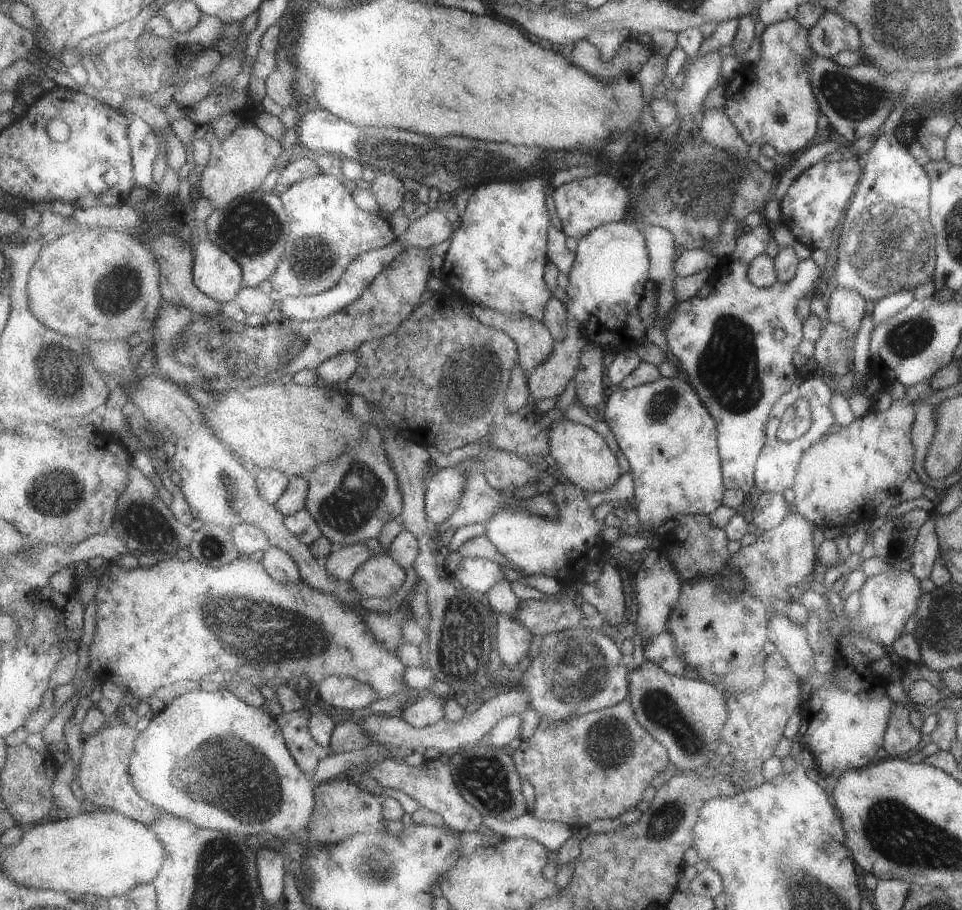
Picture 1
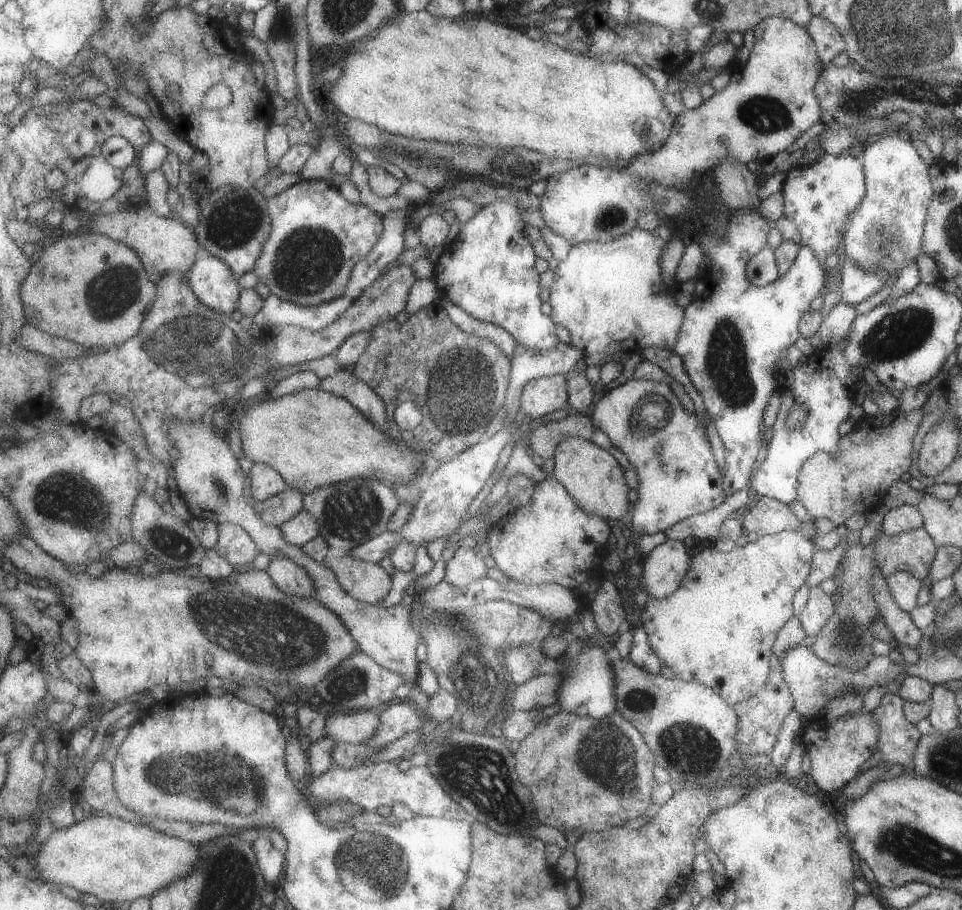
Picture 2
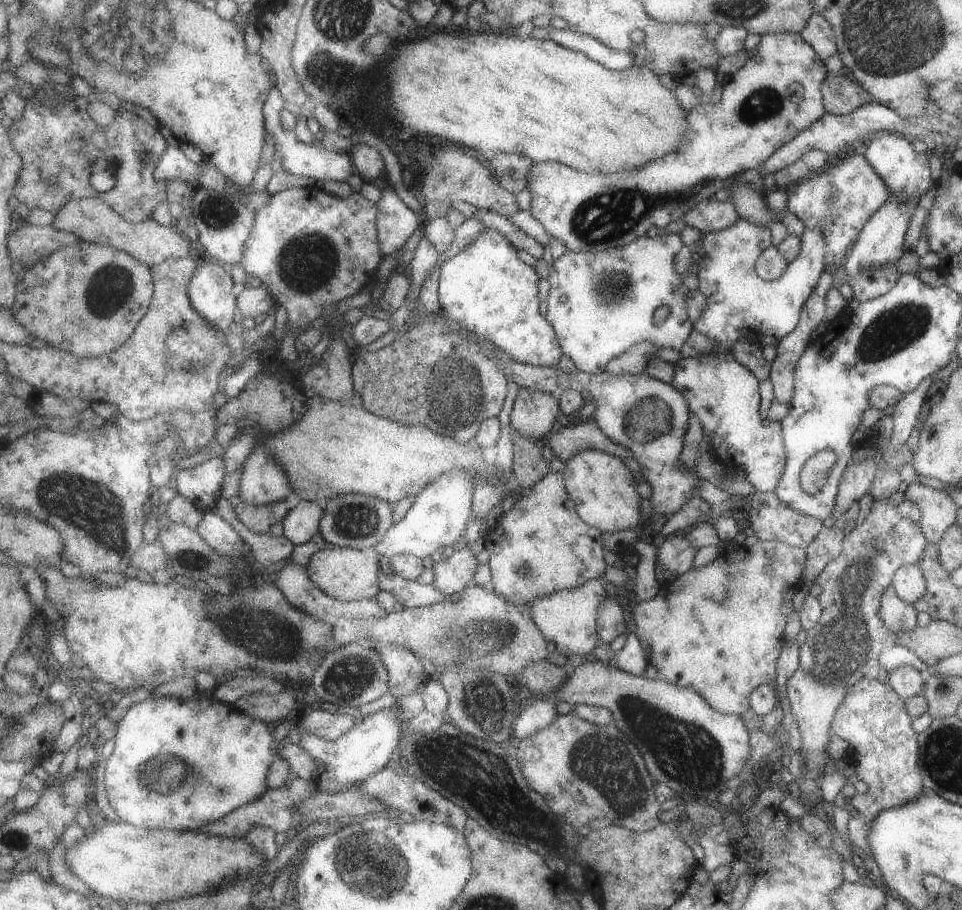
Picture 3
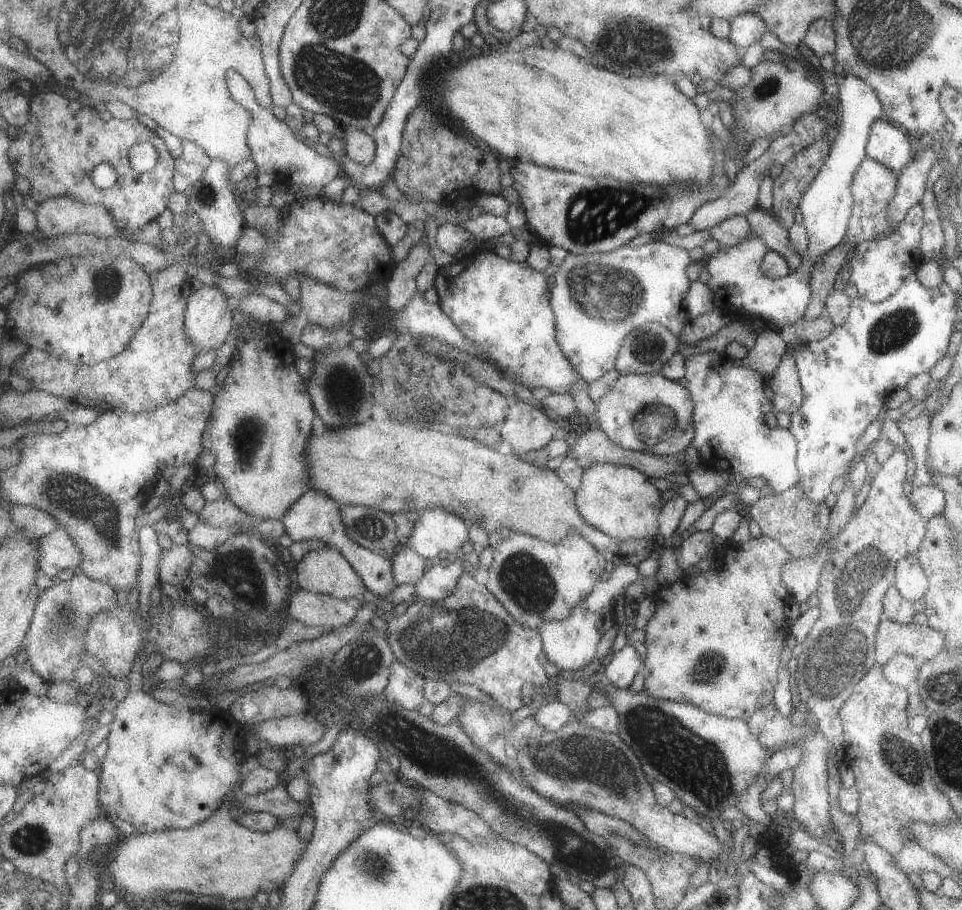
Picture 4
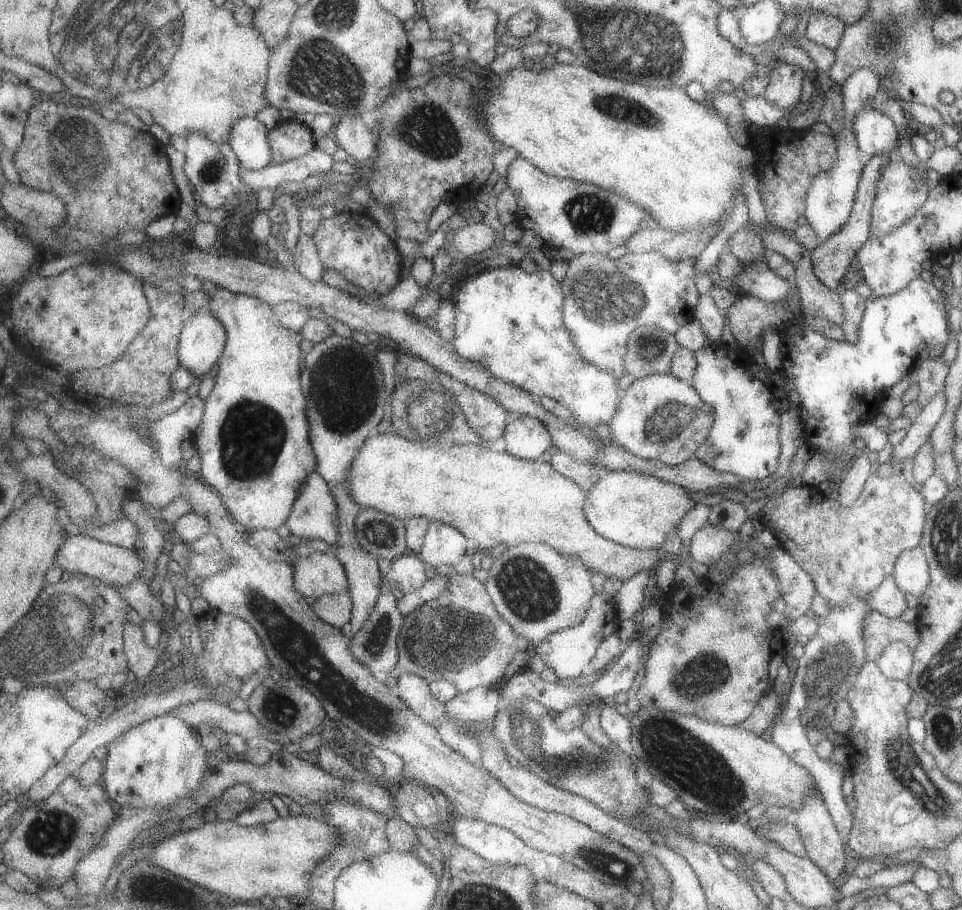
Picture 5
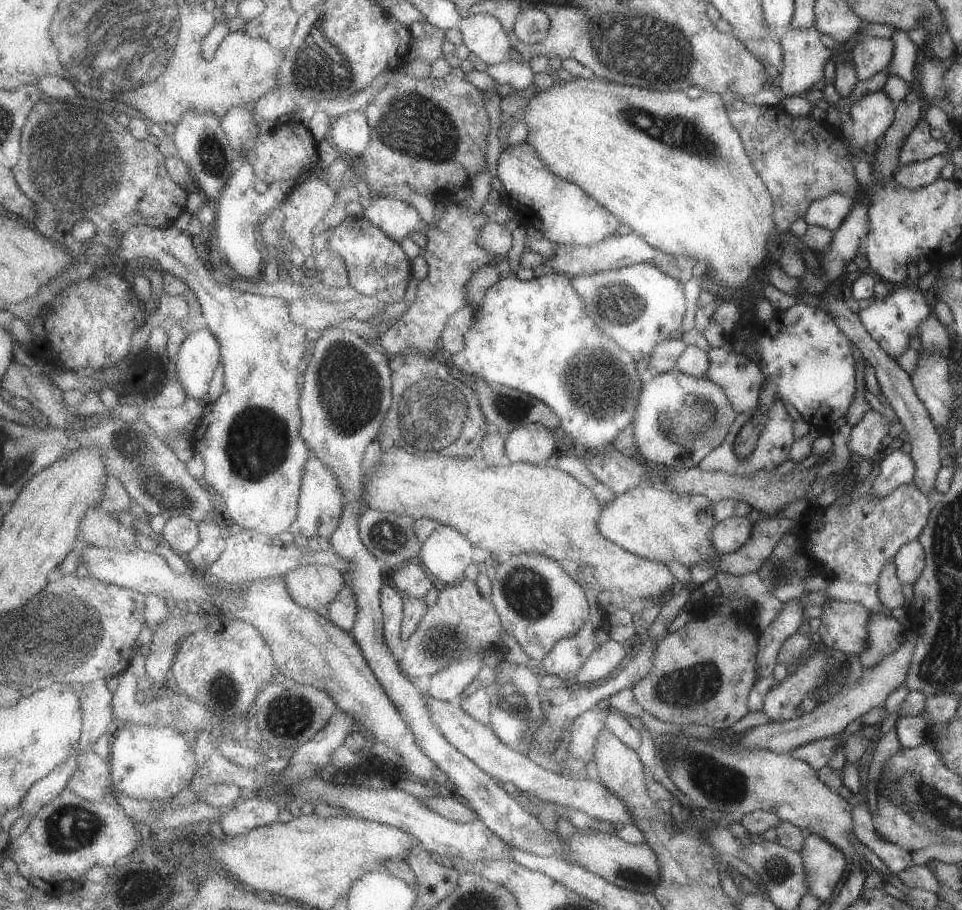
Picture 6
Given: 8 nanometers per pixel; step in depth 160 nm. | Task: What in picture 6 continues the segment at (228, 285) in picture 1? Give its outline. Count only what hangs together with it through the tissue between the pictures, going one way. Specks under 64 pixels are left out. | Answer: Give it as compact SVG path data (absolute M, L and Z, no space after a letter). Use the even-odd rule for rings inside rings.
M209 328L189 334L180 345L175 362L187 397L201 401L209 392L215 368L222 363L217 336Z

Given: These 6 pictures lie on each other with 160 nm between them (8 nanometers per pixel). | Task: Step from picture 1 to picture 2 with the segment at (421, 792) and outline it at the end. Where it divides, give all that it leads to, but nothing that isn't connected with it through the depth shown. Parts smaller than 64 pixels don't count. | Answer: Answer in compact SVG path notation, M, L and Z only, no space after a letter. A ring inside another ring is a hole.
M398 761L371 762L352 769L333 767L321 776L309 778L307 786L303 792L307 792L309 802L315 806L333 801L351 801L363 809L375 812L381 806L393 808L396 804L403 803L415 815L455 820L471 817L465 808L450 797L425 765L411 767L407 771L399 770Z

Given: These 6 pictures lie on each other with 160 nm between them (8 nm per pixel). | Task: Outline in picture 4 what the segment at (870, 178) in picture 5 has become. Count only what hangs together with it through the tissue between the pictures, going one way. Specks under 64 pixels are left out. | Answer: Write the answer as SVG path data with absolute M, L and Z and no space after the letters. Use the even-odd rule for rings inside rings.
M842 242L838 246L833 246L829 253L813 265L809 281L811 300L804 311L805 320L813 320L823 314L825 298L833 289L837 272L846 266L845 263L848 261L852 248L849 244Z

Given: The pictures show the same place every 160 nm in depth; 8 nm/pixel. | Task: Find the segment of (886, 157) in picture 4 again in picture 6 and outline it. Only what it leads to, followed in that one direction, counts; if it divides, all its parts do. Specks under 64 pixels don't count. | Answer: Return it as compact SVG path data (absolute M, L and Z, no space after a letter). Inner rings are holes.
M882 90L861 96L846 114L851 118L849 140L858 149L869 144L877 145L885 131L892 124L898 102L892 102Z

